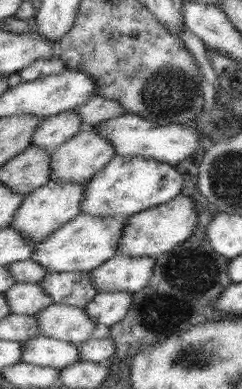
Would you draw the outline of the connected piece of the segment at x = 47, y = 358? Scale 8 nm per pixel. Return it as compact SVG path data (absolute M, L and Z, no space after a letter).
M42 335L22 342L20 361L60 370L80 361L78 351L77 344Z

